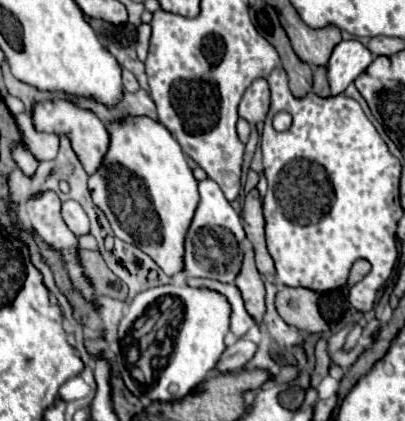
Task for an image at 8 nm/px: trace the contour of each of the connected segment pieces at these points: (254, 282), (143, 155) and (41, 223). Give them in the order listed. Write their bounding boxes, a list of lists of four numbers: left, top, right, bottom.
[[235,250,265,320],[89,116,199,276],[27,192,97,300]]

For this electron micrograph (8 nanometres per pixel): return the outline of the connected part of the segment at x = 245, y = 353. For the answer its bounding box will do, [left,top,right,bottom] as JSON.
[217,338,257,372]

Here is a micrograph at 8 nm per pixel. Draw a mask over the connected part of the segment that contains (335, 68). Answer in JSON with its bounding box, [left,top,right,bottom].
[327,40,373,94]

